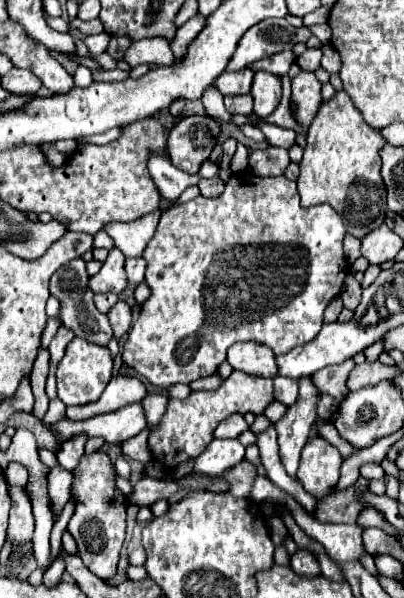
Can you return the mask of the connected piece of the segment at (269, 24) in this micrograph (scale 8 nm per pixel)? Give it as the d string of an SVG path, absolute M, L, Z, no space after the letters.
M268 18L248 28L240 38L236 52L226 64L226 72L238 72L252 66L256 60L266 56L292 50L294 44L306 42L310 36L308 28L294 28L284 18Z

